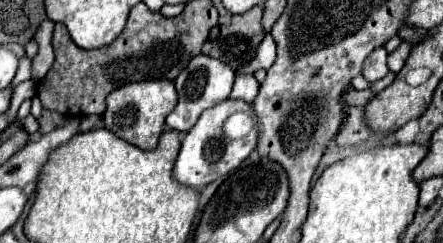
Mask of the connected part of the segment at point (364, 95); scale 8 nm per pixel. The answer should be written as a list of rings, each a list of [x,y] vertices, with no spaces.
[[[350,88],[350,90],[346,90],[346,96],[342,96],[342,100],[344,100],[346,106],[364,106],[372,96],[374,94],[370,90],[354,90],[354,88]]]

